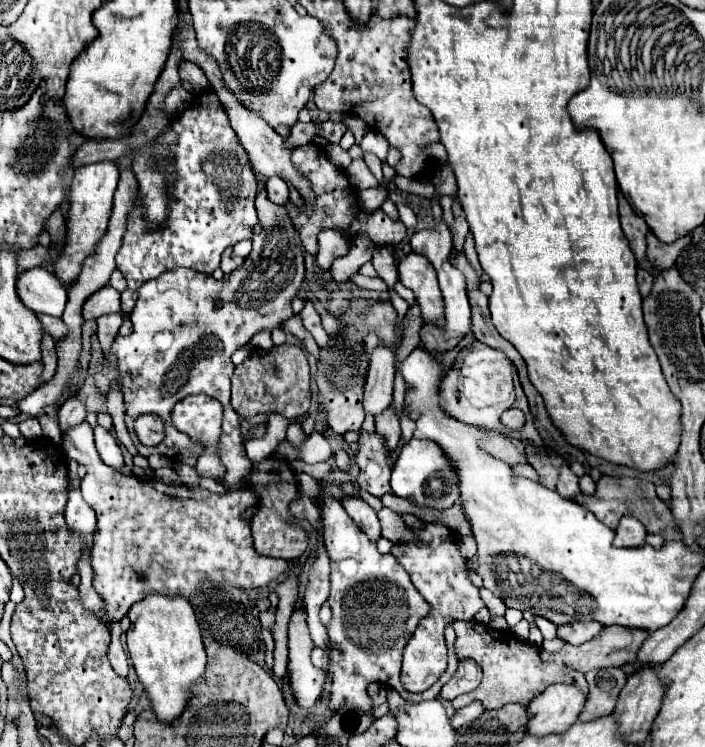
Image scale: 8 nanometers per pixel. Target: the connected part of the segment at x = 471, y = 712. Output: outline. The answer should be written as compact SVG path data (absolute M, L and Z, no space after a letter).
M471 702L469 706L465 706L461 710L455 710L455 716L451 718L451 722L453 722L453 726L461 728L461 726L471 724L473 720L477 720L483 712L485 712L485 708L483 708L481 702Z

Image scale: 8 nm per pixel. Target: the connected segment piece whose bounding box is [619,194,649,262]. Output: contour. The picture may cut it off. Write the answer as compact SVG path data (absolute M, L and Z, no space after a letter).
M619 194L619 216L621 216L621 228L629 240L629 246L637 258L637 262L647 260L647 242L645 236L649 232L645 220L633 212L633 208L627 204L623 194Z

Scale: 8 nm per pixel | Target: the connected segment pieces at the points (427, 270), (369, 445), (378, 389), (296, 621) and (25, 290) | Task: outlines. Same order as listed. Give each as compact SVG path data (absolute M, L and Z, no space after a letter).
M407 254L405 260L399 262L399 282L415 292L417 304L421 308L423 324L443 326L445 324L445 304L437 284L437 274L431 262L419 254Z
M361 432L359 452L355 462L359 466L357 484L373 496L383 496L383 492L391 492L391 460L389 452L383 446L383 440L377 434Z
M377 346L371 356L367 380L365 380L365 414L379 416L389 408L393 398L393 376L395 376L395 356L391 350Z
M293 612L289 622L289 682L299 706L315 706L323 692L325 672L317 670L309 654L313 650L309 628L303 612Z
M31 268L21 274L19 294L25 306L39 308L39 312L51 316L61 316L67 304L67 288L45 268Z

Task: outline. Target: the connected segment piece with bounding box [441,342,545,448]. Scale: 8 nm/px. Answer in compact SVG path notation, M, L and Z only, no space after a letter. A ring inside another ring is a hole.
M473 342L459 352L455 364L451 366L451 370L447 372L447 376L441 382L441 406L445 406L447 414L453 414L453 418L457 418L465 424L483 426L483 428L495 430L499 434L511 434L511 430L505 430L505 426L501 424L501 420L499 420L501 414L511 406L521 408L527 416L527 422L517 438L521 442L531 442L533 446L539 446L539 448L545 446L543 438L539 436L539 432L535 428L527 398L521 390L513 362L499 350L493 350L481 342ZM457 364L459 364L459 374L457 374Z

